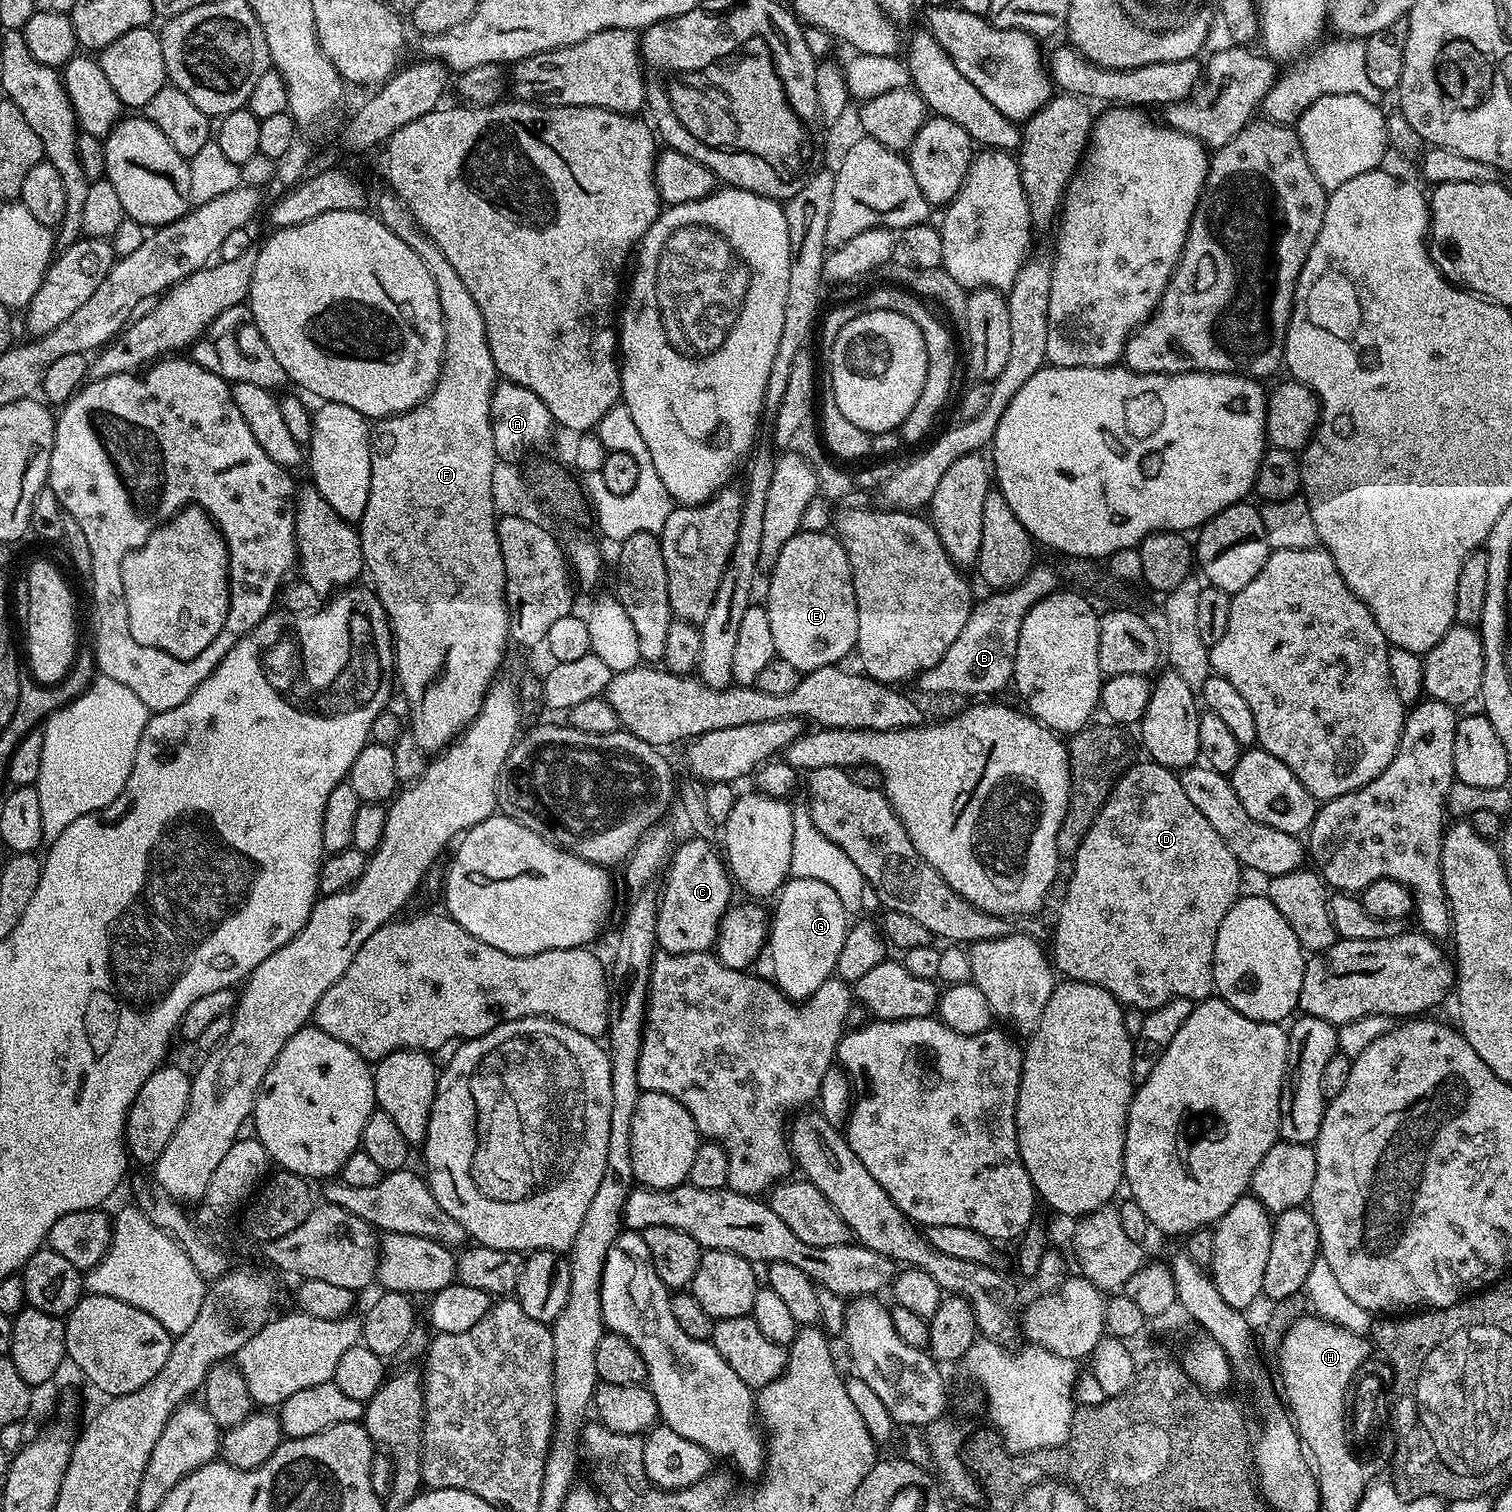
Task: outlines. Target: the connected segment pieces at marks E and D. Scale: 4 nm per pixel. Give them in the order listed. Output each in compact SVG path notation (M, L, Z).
M807 530L797 532L794 538L790 538L790 542L786 542L782 546L782 550L776 559L776 564L770 569L770 576L772 576L772 581L768 584L766 607L768 609L768 617L770 618L770 634L774 634L774 650L779 659L790 662L790 666L797 668L802 674L807 674L831 664L839 665L841 662L844 662L848 655L850 657L853 655L856 639L858 638L858 606L856 605L854 582L852 581L848 555L835 535L829 534L827 536L824 532L807 532Z
M1155 762L1148 764L1133 763L1132 767L1117 780L1112 793L1105 800L1094 826L1082 838L1082 846L1078 846L1074 857L1076 865L1072 868L1072 877L1068 880L1068 889L1064 892L1064 901L1060 904L1060 917L1056 920L1056 933L1052 936L1050 959L1055 971L1069 980L1090 982L1094 986L1102 986L1115 1000L1129 1009L1141 1008L1147 1014L1153 1008L1162 1006L1174 998L1186 998L1193 1002L1207 1000L1214 992L1214 942L1218 938L1218 926L1222 926L1222 918L1230 910L1230 906L1241 895L1240 872L1242 866L1230 854L1230 846L1222 842L1218 830L1202 818L1198 806L1186 798L1186 790L1182 790L1179 775L1173 769Z

